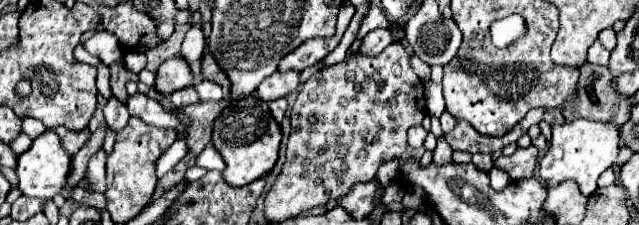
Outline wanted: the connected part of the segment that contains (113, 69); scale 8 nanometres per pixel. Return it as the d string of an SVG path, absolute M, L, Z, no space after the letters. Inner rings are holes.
M110 65L110 85L112 85L112 93L114 93L114 97L118 97L124 103L126 103L126 97L128 97L124 85L130 79L136 81L136 75L130 73L124 65Z

